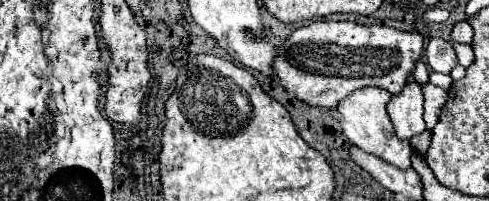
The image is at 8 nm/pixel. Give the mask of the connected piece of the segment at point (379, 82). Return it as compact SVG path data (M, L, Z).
M318 20L308 26L296 28L284 44L278 48L278 56L274 58L274 72L280 84L286 90L292 90L298 100L310 106L334 108L346 94L354 92L362 86L378 86L388 90L390 94L398 94L406 84L406 78L412 74L414 62L420 58L424 46L424 36L418 32L400 32L388 26L366 26L356 22L336 22L336 20Z

